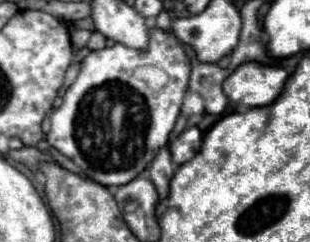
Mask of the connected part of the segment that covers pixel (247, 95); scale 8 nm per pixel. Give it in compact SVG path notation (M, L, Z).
M245 62L223 82L223 92L235 104L267 106L281 94L287 76L289 74L281 66Z

